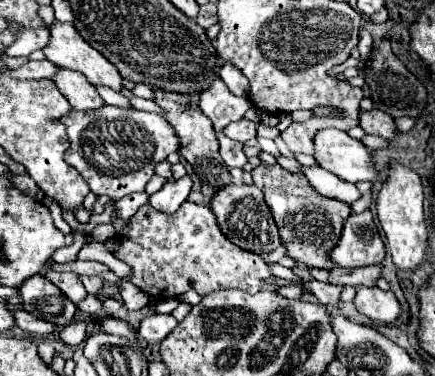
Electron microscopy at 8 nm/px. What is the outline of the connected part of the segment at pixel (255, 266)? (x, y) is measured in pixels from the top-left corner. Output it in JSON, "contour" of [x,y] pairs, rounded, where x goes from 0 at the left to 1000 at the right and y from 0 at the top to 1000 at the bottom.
{"contour":[[[428,532],[400,569],[377,569],[331,543],[294,585],[294,622],[271,633],[276,660],[262,676],[303,713],[303,729],[290,745],[354,798],[409,793],[432,771],[451,771],[460,787],[520,766],[561,771],[570,782],[639,771],[611,750],[621,723],[593,676],[561,670],[515,633],[497,601],[483,548],[460,548]]]}

